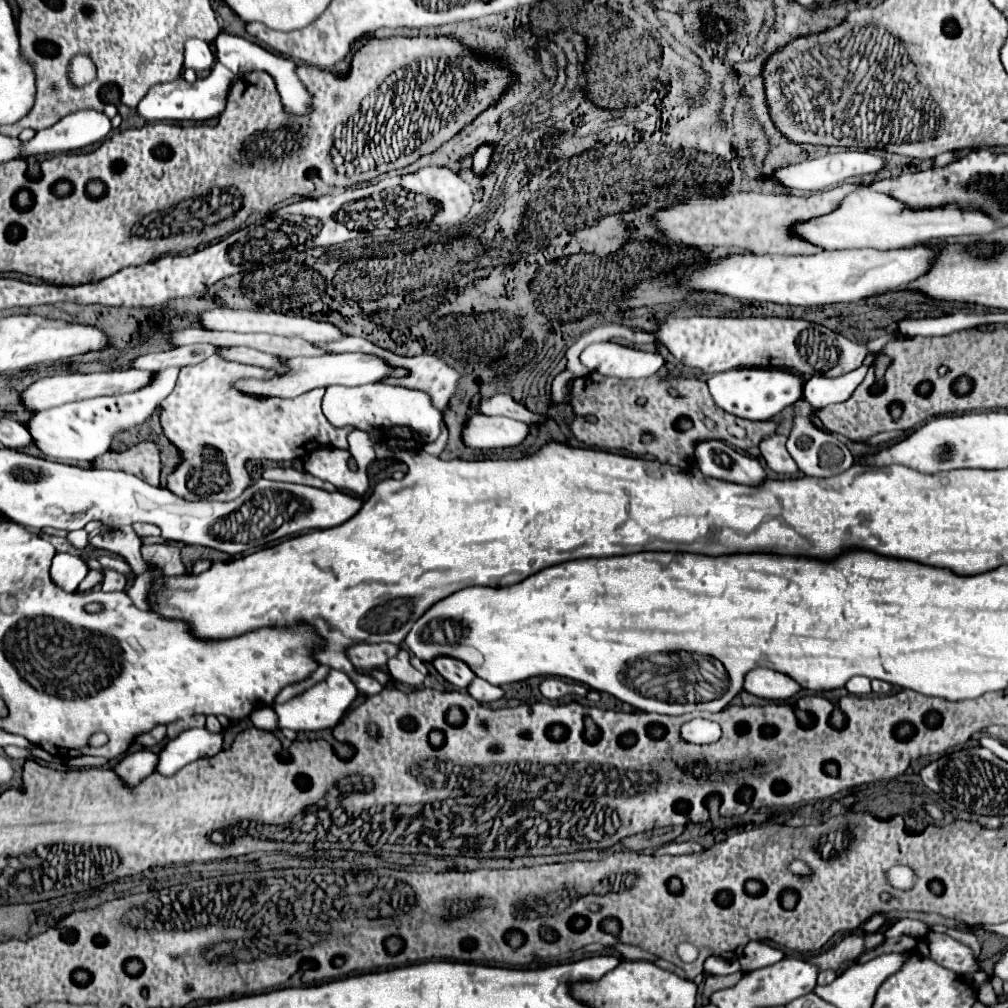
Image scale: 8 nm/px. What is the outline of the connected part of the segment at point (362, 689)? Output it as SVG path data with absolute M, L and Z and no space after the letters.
M354 678L354 684L356 684L356 688L358 688L358 694L362 694L362 696L366 696L366 698L382 692L382 684L376 682L374 678Z

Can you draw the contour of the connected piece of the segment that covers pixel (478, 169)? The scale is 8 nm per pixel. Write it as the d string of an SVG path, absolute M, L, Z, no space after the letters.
M482 144L474 152L474 156L472 156L472 170L474 170L474 174L484 174L486 172L486 168L488 168L488 164L492 160L492 152L494 152L492 144Z

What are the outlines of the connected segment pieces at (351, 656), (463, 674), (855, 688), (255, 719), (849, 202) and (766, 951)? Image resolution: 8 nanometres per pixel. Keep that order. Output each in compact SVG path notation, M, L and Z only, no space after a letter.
M382 642L382 644L354 644L354 646L346 648L346 656L354 664L354 668L372 670L372 668L384 668L386 662L400 652L400 648L402 646L388 644L388 642Z
M450 656L434 658L432 666L438 670L440 676L444 676L458 690L466 690L466 684L470 684L470 680L474 678L472 670L462 660L456 660L456 658L450 658Z
M862 676L850 678L844 688L846 688L850 694L856 694L856 696L862 696L862 694L870 694L870 692L872 692L872 690L870 690L870 680L868 680L868 678L862 678Z
M270 706L258 708L258 710L252 712L248 718L250 718L250 722L252 722L256 728L260 728L260 730L268 730L268 732L278 730L278 720L276 720L276 714L274 714L274 710L272 710Z
M868 188L856 190L840 204L838 210L820 216L818 220L808 220L798 228L806 240L818 244L824 250L844 250L844 248L906 248L916 242L938 238L938 236L960 236L960 234L986 234L998 228L988 216L980 212L962 212L960 208L936 208L924 212L910 212L898 200L870 192Z
M750 942L744 948L744 956L740 958L740 962L746 962L746 970L758 970L764 966L772 966L780 958L784 958L782 950L764 946L764 942Z

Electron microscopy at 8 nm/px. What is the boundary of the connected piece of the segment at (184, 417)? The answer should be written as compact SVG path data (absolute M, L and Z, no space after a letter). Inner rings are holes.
M220 356L180 370L178 382L162 402L160 412L164 434L180 448L184 458L168 478L172 494L186 496L186 500L228 502L250 486L244 468L248 460L294 460L328 444L342 444L348 450L346 436L352 428L336 428L326 420L321 408L325 389L316 388L296 398L274 398L252 396L234 388L242 378L264 378L266 374L264 368L232 364ZM192 384L214 384L214 388L192 388Z

